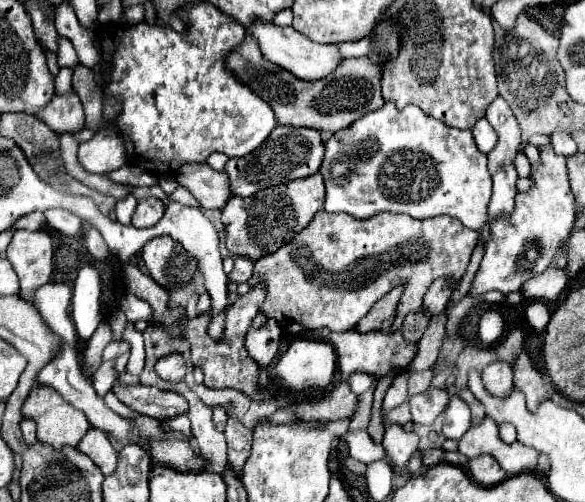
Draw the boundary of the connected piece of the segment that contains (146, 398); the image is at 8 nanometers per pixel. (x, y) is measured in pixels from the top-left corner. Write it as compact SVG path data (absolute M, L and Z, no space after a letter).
M121 382L113 388L113 392L131 410L157 420L177 418L181 414L187 414L187 400L175 392L163 392L159 388L151 388L143 384L125 386Z

